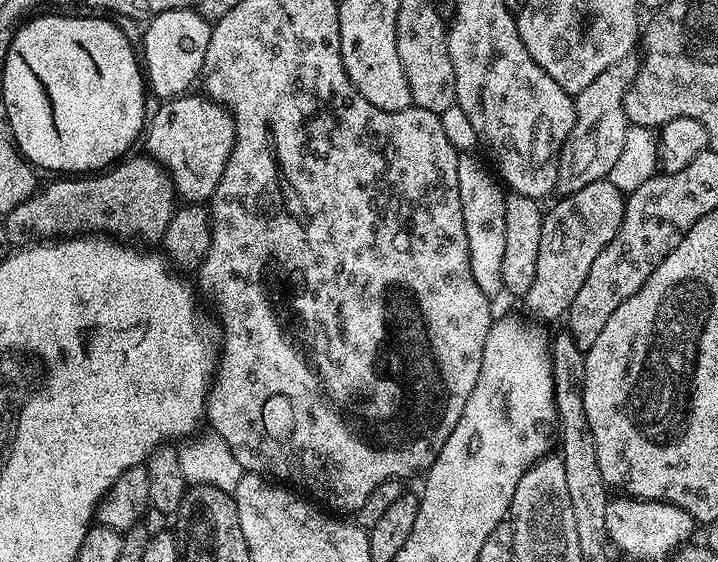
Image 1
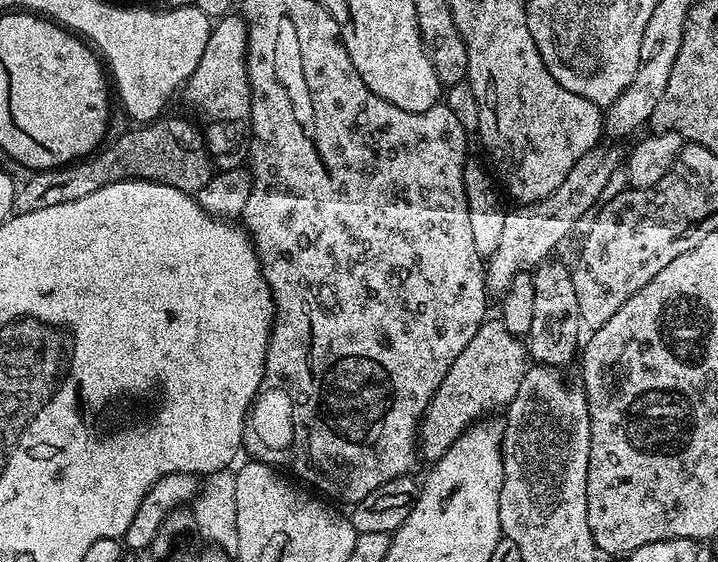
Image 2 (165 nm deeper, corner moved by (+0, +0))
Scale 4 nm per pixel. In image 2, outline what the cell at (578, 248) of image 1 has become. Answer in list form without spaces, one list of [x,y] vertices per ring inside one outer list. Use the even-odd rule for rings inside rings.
[[[485,319],[466,349],[458,354],[424,412],[418,448],[428,462],[440,458],[469,425],[495,413],[494,410],[505,409],[517,396],[518,386],[528,369],[527,345],[521,337],[513,335],[503,319],[492,319]]]

